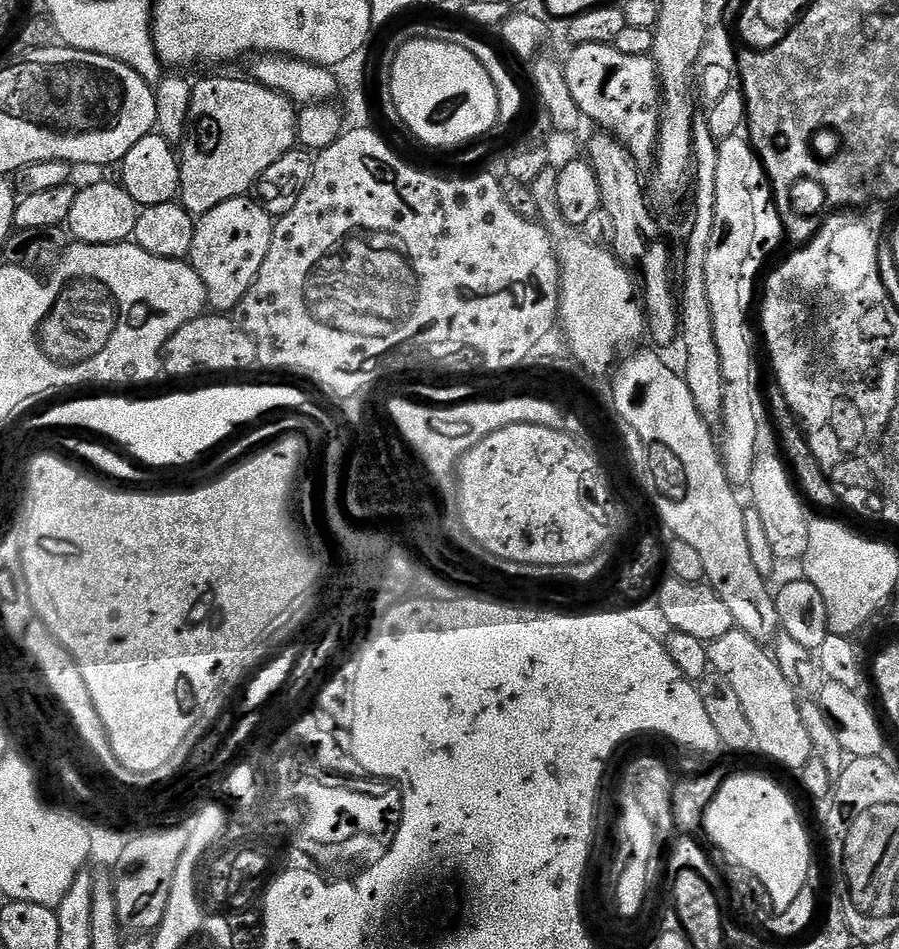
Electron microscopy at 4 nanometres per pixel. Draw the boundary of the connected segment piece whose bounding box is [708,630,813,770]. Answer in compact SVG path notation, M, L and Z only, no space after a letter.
M733 630L708 644L708 662L711 671L720 673L726 682L730 682L746 719L754 729L758 752L784 768L800 770L813 757L810 736L800 713L801 701L788 681L789 673L780 669L779 662L768 650L750 638L750 634Z

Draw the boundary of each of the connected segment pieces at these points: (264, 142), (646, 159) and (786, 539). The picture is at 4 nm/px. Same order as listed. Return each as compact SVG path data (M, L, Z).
M208 76L192 85L188 134L180 158L179 203L193 216L205 216L214 206L248 196L262 174L274 166L282 154L297 147L297 105L251 78L231 80L228 76Z
M577 44L571 49L568 60L563 61L566 83L570 86L574 102L580 109L581 117L593 120L603 131L610 132L624 144L624 149L641 166L651 165L656 154L656 139L660 136L660 110L662 93L660 75L651 55L635 56L622 54L612 44Z
M762 450L757 453L748 491L752 494L752 506L762 515L766 536L777 561L803 561L810 542L810 516L807 516L805 503L795 488L783 457L777 451L774 453Z

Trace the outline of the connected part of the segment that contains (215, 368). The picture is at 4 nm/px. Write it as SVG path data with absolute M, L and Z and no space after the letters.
M205 314L186 322L182 330L169 338L162 357L163 371L172 376L192 376L195 372L236 372L256 363L254 342L235 319L224 314Z

